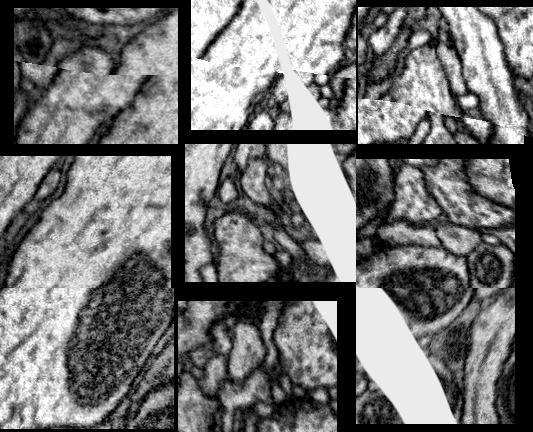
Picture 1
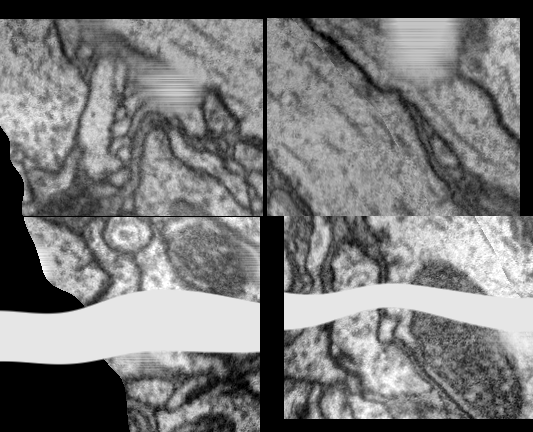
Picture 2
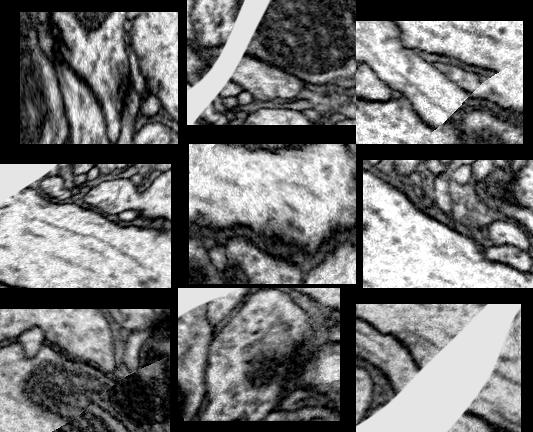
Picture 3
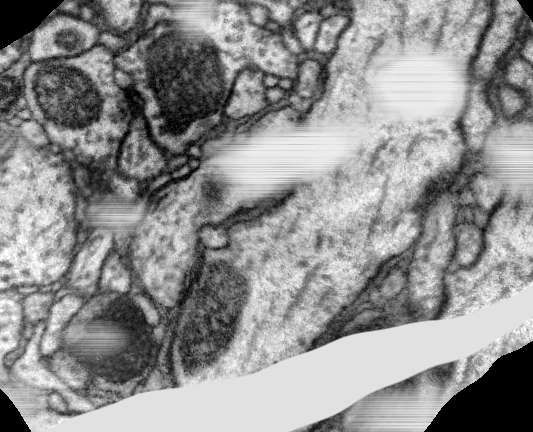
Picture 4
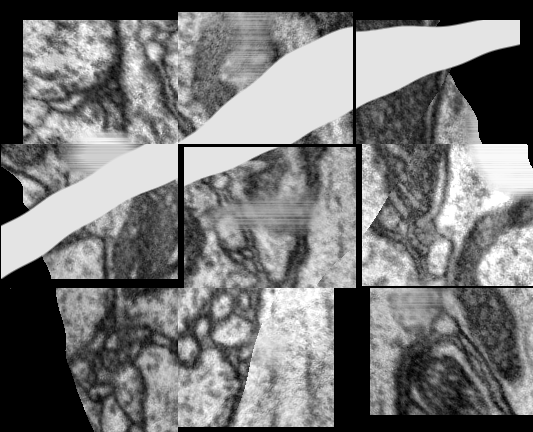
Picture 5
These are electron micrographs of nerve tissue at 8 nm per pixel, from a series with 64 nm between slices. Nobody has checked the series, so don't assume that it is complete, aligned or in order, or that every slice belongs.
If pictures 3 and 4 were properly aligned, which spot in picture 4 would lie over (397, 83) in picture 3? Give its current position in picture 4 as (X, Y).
(447, 262)

